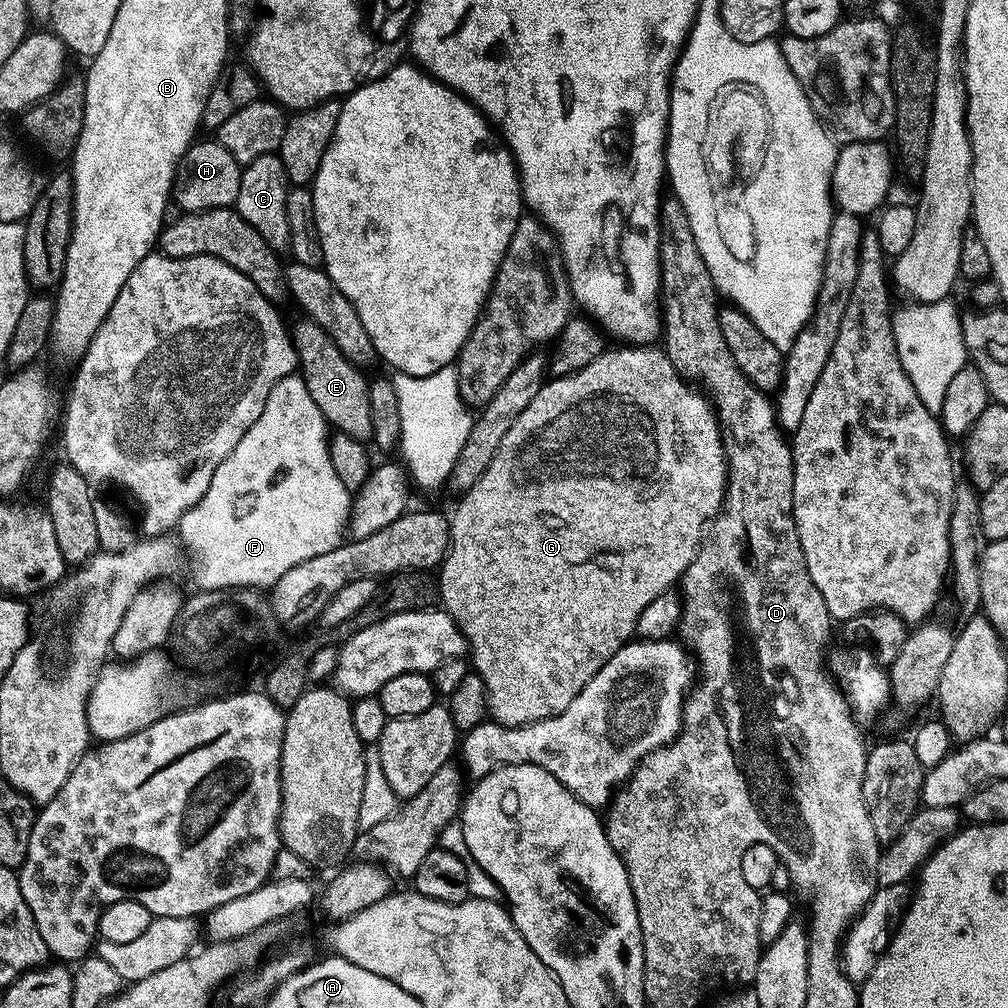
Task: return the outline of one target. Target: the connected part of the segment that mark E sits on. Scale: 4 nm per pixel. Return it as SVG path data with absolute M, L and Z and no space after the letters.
M300 318L296 325L291 325L290 335L296 347L298 375L306 382L306 390L310 390L310 398L322 410L324 419L337 432L363 442L371 441L369 381L360 373L363 371L345 358L330 334L313 320Z

